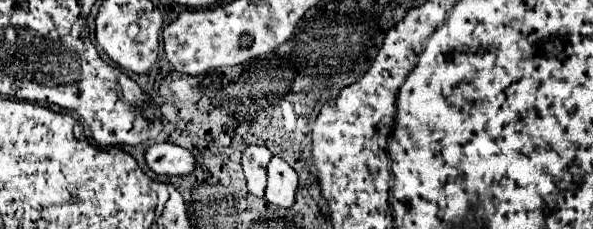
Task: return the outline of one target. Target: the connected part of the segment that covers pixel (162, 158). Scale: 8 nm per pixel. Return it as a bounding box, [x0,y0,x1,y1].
[145,144,195,176]

